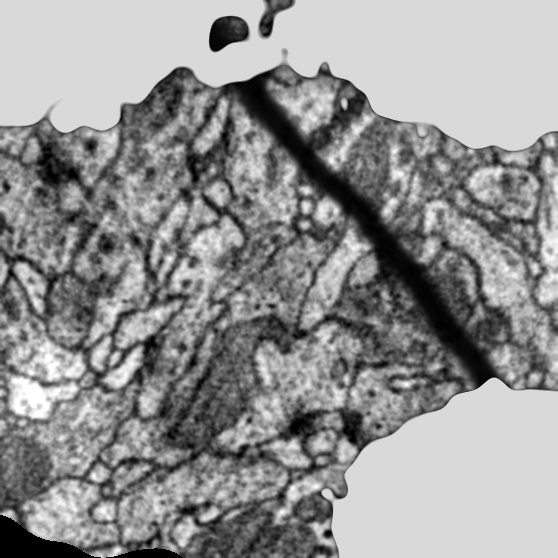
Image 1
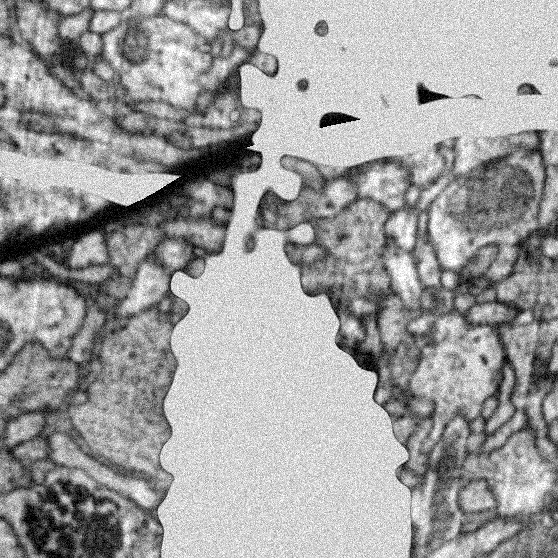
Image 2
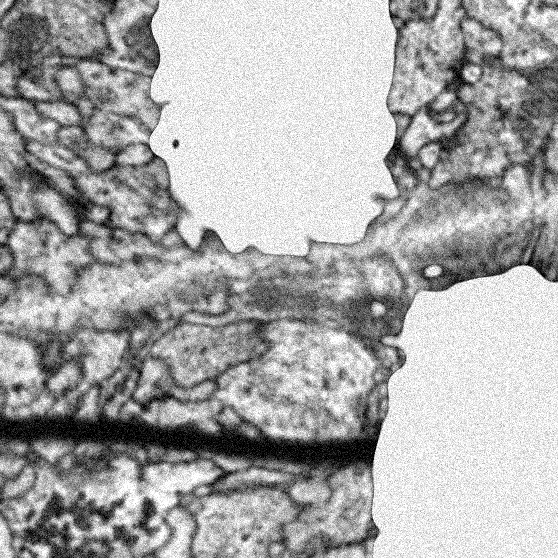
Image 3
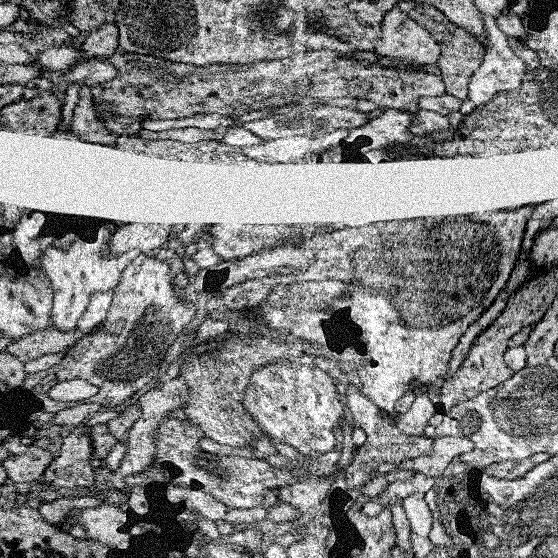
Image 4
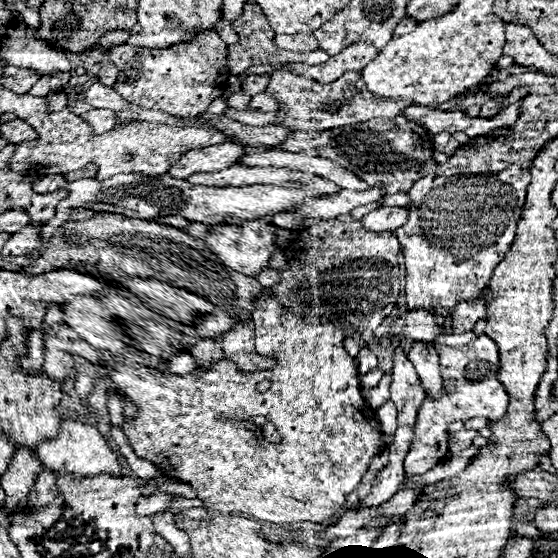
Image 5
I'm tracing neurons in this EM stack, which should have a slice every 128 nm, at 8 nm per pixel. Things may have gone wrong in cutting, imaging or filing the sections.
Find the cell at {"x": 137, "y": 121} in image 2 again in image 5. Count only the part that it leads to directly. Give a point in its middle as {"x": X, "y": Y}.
{"x": 105, "y": 123}

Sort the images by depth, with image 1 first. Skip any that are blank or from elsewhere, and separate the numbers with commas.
1, 4, 3, 5, 2

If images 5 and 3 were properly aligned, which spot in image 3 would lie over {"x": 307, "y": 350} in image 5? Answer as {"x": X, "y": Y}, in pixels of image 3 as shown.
{"x": 307, "y": 340}

